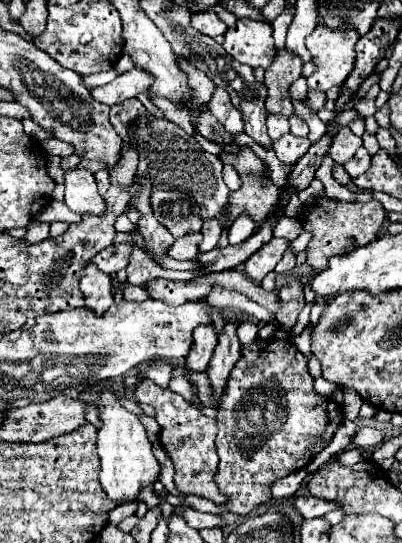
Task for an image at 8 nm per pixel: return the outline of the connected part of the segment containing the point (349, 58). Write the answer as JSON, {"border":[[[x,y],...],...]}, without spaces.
{"border":[[[318,26],[308,38],[306,48],[312,54],[312,60],[318,64],[318,70],[308,76],[308,90],[330,90],[338,82],[328,82],[332,78],[344,80],[348,78],[350,70],[354,68],[354,44],[356,44],[354,32],[332,32],[326,26]]]}

